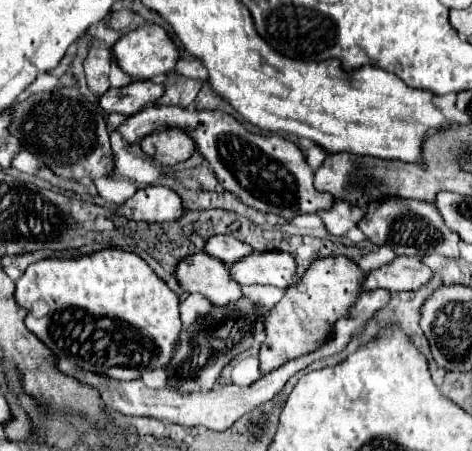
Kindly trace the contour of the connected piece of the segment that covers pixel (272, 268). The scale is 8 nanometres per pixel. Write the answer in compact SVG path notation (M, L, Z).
M253 252L229 266L231 278L241 286L269 284L287 288L295 276L295 260L283 260L285 252Z

